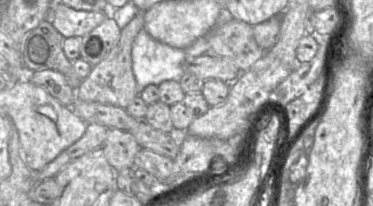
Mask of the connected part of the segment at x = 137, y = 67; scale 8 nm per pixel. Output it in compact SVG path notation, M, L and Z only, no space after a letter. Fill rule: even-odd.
M142 29L132 46L132 70L137 84L137 95L151 84L167 80L179 82L184 74L183 62L187 57L204 55L209 49L209 35L197 39L185 49L161 43Z

